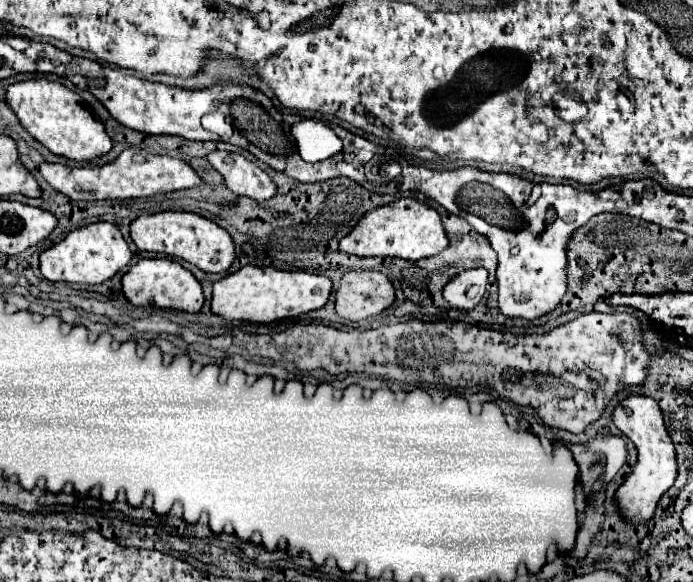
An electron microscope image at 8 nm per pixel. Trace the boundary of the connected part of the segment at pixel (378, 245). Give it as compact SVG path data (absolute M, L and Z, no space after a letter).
M400 198L396 202L370 210L338 244L342 252L356 256L396 256L406 260L436 256L446 246L448 246L448 238L440 214L436 212L434 206L418 202L416 198Z

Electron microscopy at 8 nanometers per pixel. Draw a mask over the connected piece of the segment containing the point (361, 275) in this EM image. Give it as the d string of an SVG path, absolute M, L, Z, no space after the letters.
M346 272L336 290L336 312L340 318L358 322L380 314L394 302L392 282L382 272Z

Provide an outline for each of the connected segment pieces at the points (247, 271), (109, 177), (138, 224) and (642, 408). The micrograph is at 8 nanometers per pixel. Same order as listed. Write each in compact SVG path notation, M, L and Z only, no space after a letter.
M244 266L222 280L214 282L212 294L212 314L220 316L226 322L260 322L268 324L280 318L294 318L310 310L318 310L326 304L332 290L332 282L326 276L308 274L308 272L284 272L276 268L258 268Z
M130 146L126 148L116 160L104 164L104 166L92 166L92 168L70 168L64 164L40 164L38 172L44 176L44 180L56 188L58 192L66 194L72 200L106 200L106 198L140 198L140 196L154 196L160 192L172 192L172 190L184 190L194 188L202 180L200 176L182 160L170 158L170 156L156 156L142 148Z
M158 212L142 214L130 224L130 238L138 250L164 252L174 258L182 258L204 272L224 272L234 262L234 242L230 234L216 222L202 218L194 212Z
M632 394L626 400L618 402L612 414L614 426L634 442L638 450L638 462L632 470L632 474L626 478L626 482L618 488L616 498L620 502L622 514L630 522L646 522L654 514L654 508L660 500L660 496L674 484L676 480L676 454L672 440L666 432L666 424L662 418L662 412L658 408L658 402L650 396Z

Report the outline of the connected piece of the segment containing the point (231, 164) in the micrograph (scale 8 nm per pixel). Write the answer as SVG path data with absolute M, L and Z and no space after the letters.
M214 150L206 158L222 174L226 188L236 196L248 196L252 200L264 202L276 194L272 178L244 156Z

